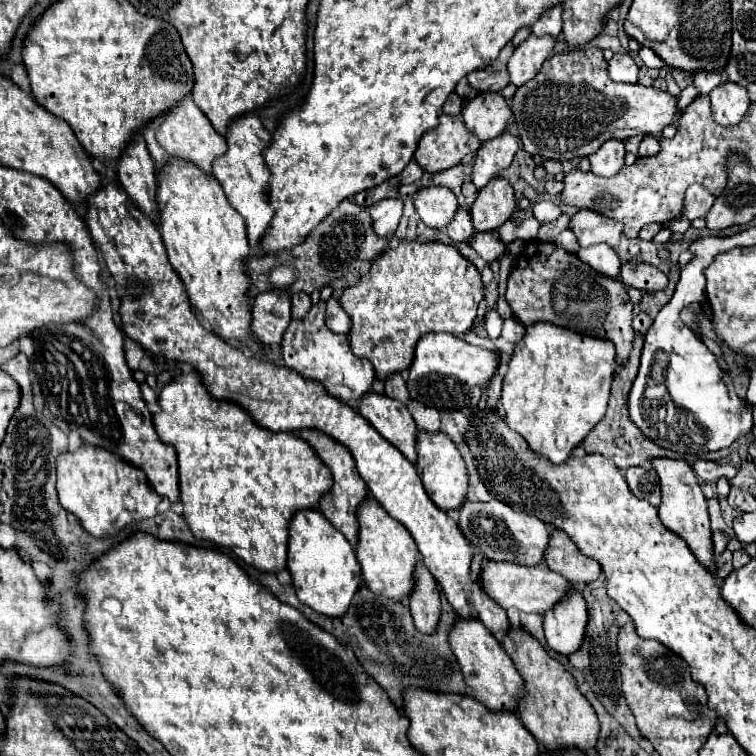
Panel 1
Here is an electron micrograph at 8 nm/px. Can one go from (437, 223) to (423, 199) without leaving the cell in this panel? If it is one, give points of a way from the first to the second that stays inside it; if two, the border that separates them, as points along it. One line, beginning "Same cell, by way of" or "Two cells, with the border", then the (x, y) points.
Same cell, by way of (430, 202)

